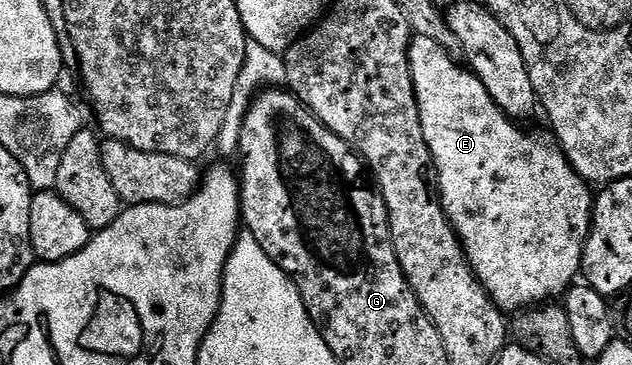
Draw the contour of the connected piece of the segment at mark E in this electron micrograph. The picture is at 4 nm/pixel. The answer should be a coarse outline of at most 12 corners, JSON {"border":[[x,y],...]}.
{"border":[[434,40],[409,71],[441,207],[503,312],[581,274],[594,191]]}

